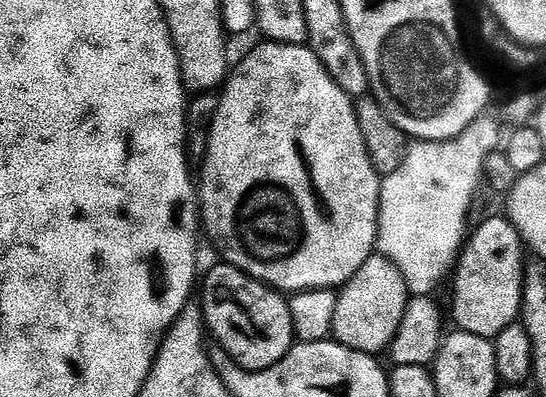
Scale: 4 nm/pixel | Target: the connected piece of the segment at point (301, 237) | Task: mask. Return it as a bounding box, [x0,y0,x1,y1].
[199,42,382,294]

